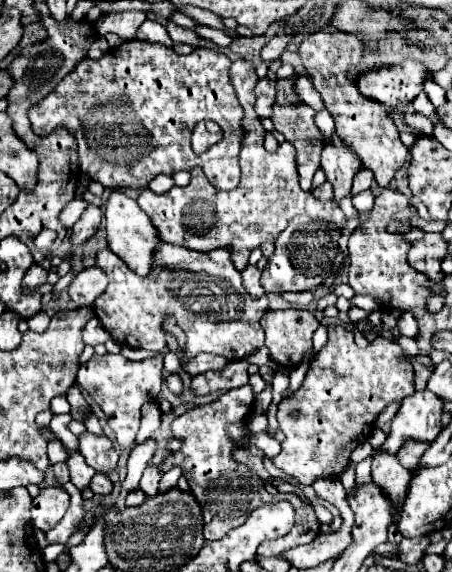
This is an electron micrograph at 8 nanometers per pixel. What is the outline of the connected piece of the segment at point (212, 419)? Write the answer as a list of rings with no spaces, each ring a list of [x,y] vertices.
[[[243,385],[239,389],[231,389],[231,391],[223,393],[217,401],[213,401],[209,405],[201,405],[191,411],[185,411],[171,425],[173,437],[179,439],[183,445],[179,451],[175,451],[171,455],[171,459],[167,457],[159,465],[159,473],[167,473],[171,467],[177,467],[177,465],[183,469],[183,475],[189,481],[191,493],[195,495],[197,503],[201,503],[203,537],[207,541],[221,539],[227,531],[245,523],[249,513],[255,507],[271,503],[271,495],[267,491],[263,491],[263,487],[249,489],[249,479],[257,479],[255,483],[261,483],[261,479],[253,477],[249,473],[247,465],[237,463],[233,459],[231,453],[233,453],[233,449],[237,449],[237,445],[231,441],[231,437],[227,435],[227,429],[225,429],[229,423],[237,423],[237,421],[245,423],[247,417],[253,413],[253,401],[255,401],[253,389],[249,385]]]

